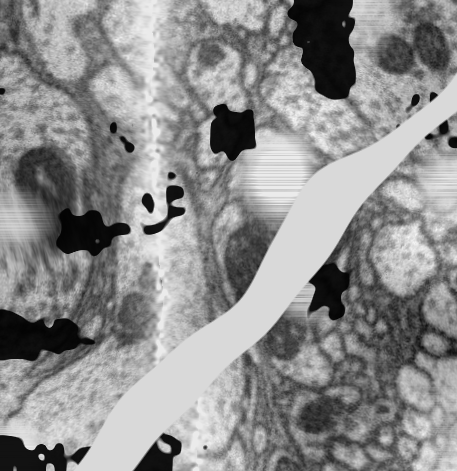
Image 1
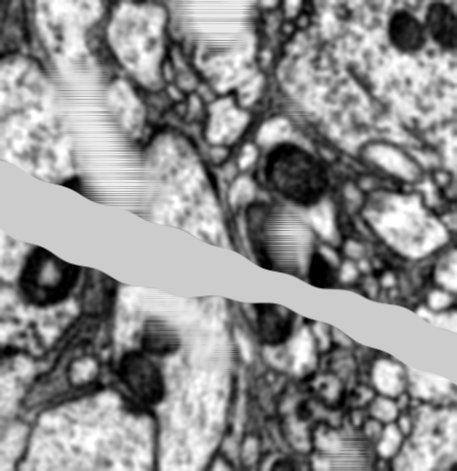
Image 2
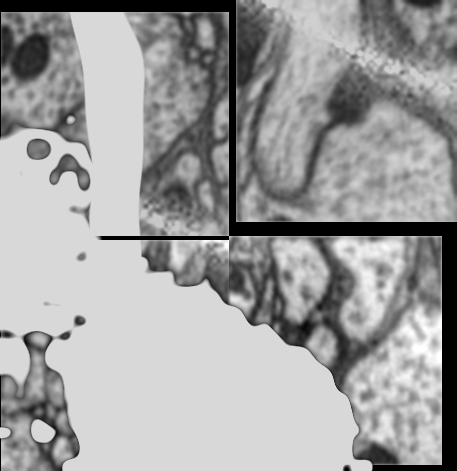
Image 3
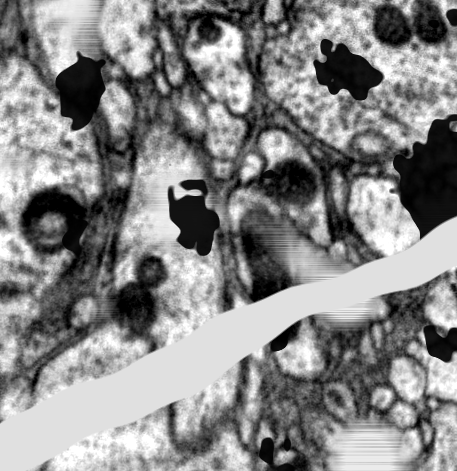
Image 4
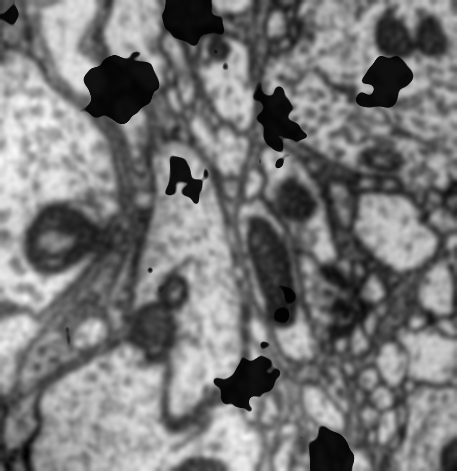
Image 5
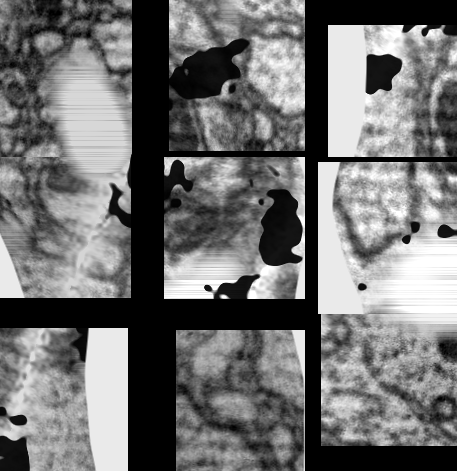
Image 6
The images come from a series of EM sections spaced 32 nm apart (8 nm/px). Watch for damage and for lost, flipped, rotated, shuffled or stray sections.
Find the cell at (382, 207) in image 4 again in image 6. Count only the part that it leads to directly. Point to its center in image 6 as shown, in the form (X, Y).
(278, 68)

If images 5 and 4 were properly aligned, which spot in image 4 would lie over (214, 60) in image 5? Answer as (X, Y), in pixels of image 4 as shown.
(205, 43)

